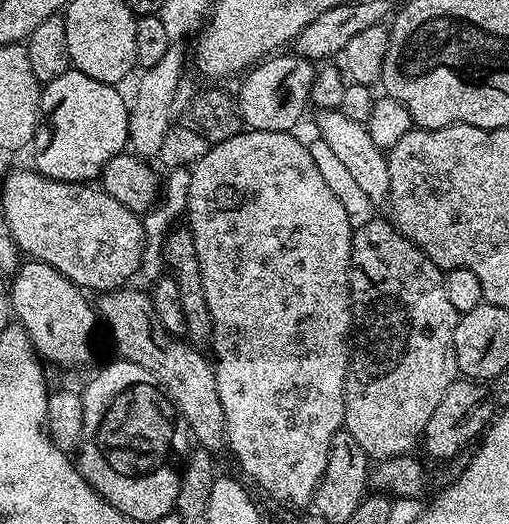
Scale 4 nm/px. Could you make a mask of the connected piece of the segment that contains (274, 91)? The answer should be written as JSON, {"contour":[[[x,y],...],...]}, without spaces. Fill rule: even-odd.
{"contour":[[[287,53],[272,54],[242,76],[244,79],[237,90],[237,102],[244,124],[250,130],[294,132],[303,110],[309,107],[316,64],[309,59],[300,59],[294,53],[283,54]]]}

